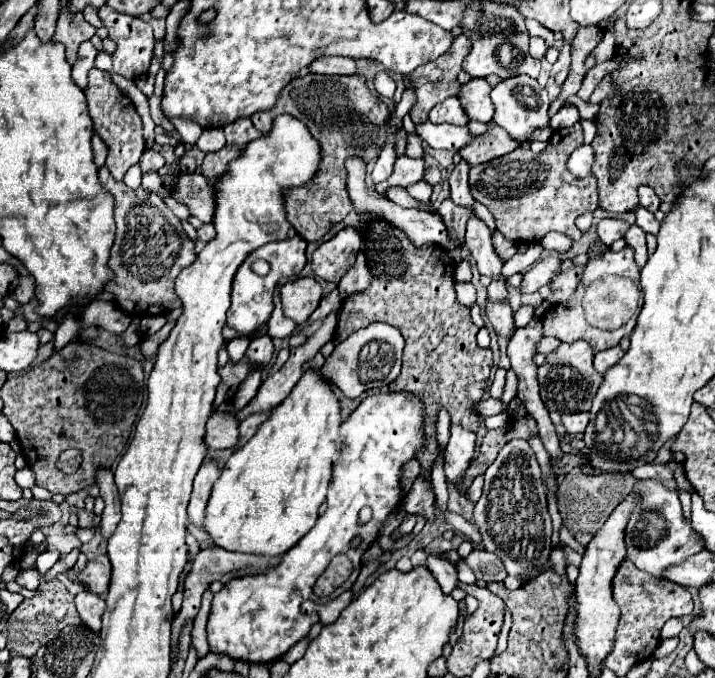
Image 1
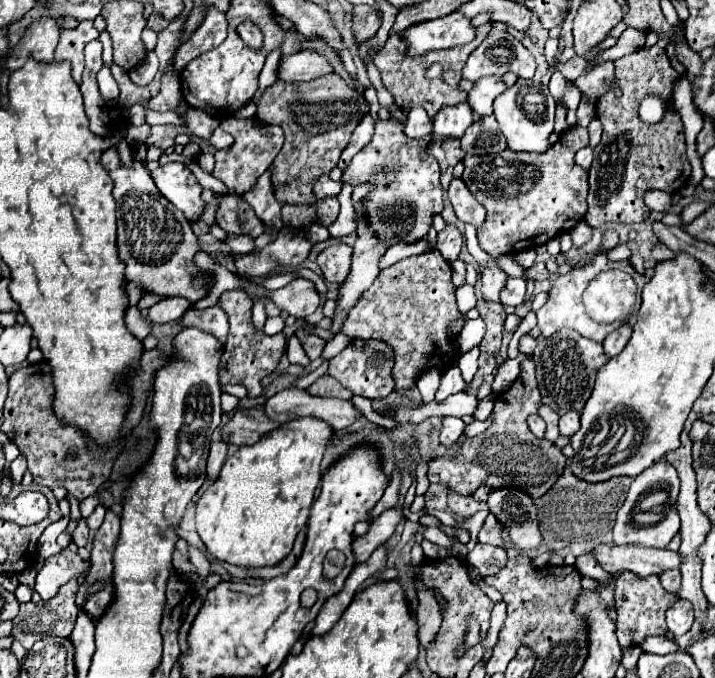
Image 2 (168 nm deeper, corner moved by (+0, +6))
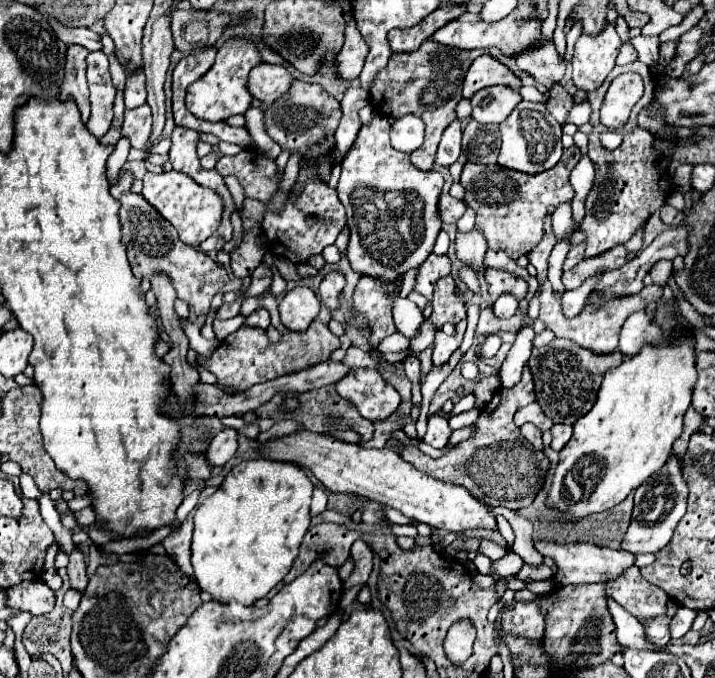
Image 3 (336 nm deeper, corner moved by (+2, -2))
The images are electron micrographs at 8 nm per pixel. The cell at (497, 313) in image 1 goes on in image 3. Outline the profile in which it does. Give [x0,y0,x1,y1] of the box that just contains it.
[456,228,488,272]

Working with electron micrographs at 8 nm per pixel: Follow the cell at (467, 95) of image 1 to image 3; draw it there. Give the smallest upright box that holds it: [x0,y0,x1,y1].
[470,86,520,124]

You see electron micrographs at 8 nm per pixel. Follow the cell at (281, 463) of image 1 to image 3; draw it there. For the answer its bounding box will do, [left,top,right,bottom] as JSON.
[192,458,314,606]

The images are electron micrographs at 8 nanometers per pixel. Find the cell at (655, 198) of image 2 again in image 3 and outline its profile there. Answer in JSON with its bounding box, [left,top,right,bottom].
[660,204,684,226]

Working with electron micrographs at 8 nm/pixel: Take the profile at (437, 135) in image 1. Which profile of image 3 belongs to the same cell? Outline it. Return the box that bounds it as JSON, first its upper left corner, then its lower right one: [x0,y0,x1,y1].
[392,116,424,152]

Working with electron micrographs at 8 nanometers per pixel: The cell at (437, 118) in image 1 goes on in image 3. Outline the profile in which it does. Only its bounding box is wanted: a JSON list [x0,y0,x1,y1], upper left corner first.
[436,120,462,166]

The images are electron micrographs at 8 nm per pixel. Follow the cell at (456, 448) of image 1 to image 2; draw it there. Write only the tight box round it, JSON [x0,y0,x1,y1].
[438,416,464,448]

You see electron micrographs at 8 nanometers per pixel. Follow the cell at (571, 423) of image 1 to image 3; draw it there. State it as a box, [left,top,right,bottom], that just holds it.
[552,424,572,450]

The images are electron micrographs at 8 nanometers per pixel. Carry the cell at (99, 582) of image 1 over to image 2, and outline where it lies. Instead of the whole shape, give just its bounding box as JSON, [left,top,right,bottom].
[34,548,90,600]

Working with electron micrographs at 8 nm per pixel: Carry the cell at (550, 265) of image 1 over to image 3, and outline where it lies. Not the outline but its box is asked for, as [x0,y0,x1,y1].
[492,294,518,318]

